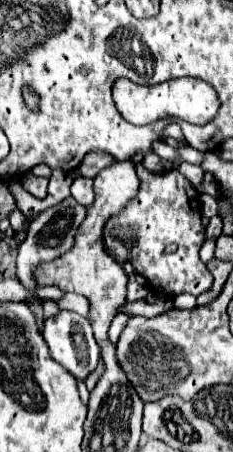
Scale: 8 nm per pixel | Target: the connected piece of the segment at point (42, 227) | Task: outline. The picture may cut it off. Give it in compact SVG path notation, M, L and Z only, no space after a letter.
M72 196L34 218L34 222L30 224L30 232L26 234L26 240L18 248L18 280L26 290L38 290L38 282L34 282L34 266L38 266L38 262L50 262L66 254L66 250L74 248L74 238L84 218L86 210L76 200L72 200Z

